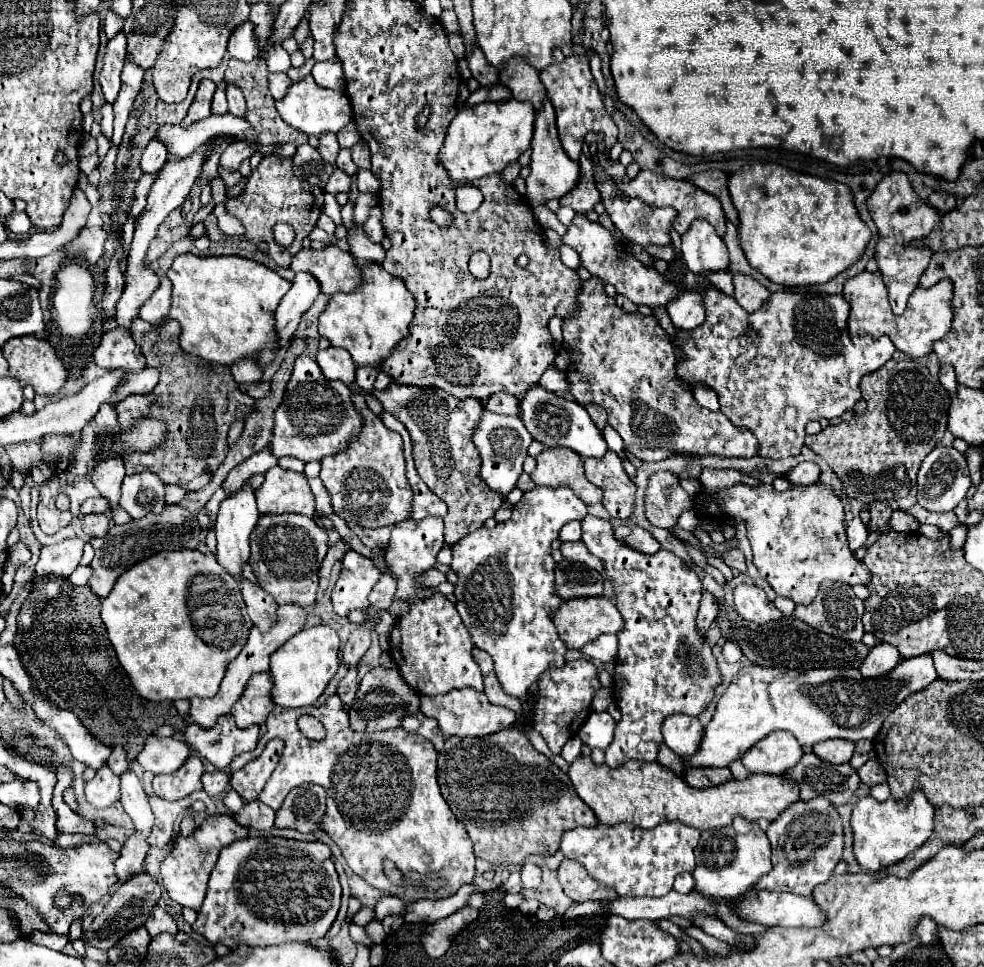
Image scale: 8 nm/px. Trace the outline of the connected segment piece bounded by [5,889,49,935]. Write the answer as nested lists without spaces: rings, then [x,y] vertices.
[[[5,889],[5,893],[13,897],[15,917],[21,921],[21,931],[23,931],[23,935],[27,935],[27,933],[31,933],[31,931],[35,931],[35,929],[45,931],[45,933],[49,931],[47,923],[41,919],[41,915],[37,915],[37,911],[35,911],[29,903],[25,903],[23,899],[19,899],[19,897],[17,897],[15,893],[11,893],[9,889]]]

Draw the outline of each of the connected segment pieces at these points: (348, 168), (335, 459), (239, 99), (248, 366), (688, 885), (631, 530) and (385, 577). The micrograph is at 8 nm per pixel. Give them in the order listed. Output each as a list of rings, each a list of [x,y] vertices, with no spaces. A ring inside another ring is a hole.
[[[341,149],[341,151],[339,151],[339,157],[337,157],[337,161],[335,161],[335,167],[341,169],[341,171],[345,171],[345,173],[351,175],[351,177],[359,171],[357,165],[353,163],[353,159],[351,159],[351,151],[349,151],[349,149]]]
[[[371,411],[365,413],[363,433],[355,441],[351,441],[345,453],[321,459],[319,477],[333,497],[335,513],[345,519],[347,525],[377,529],[407,519],[411,511],[411,487],[405,477],[401,435],[389,431]]]
[[[235,85],[227,87],[227,101],[229,101],[229,113],[231,115],[245,117],[247,107],[245,107],[245,99],[243,99],[243,93],[239,87],[235,87]]]
[[[241,359],[237,363],[231,365],[231,373],[233,373],[233,379],[237,381],[237,385],[241,383],[255,383],[261,379],[261,369],[257,365],[253,365],[253,361],[249,359]]]
[[[681,873],[681,875],[675,879],[673,889],[679,891],[679,893],[689,893],[689,891],[693,889],[693,885],[695,885],[695,881],[693,881],[691,873]]]
[[[617,525],[615,527],[615,537],[625,541],[629,547],[641,551],[641,553],[647,553],[647,555],[653,555],[655,551],[661,549],[659,541],[645,529],[641,527],[627,527],[627,525]]]
[[[383,573],[373,591],[369,593],[369,603],[375,605],[377,609],[389,609],[395,597],[395,579],[389,573]]]

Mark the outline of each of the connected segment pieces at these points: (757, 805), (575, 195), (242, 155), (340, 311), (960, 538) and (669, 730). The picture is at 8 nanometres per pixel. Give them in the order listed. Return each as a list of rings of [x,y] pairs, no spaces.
[[[577,757],[569,767],[569,779],[577,795],[593,809],[601,825],[633,823],[641,829],[657,827],[663,821],[681,821],[695,829],[721,829],[737,815],[747,821],[769,819],[775,821],[791,803],[799,801],[799,789],[779,775],[751,775],[745,781],[729,781],[709,789],[693,789],[685,785],[681,775],[659,763],[627,761],[611,769],[595,765],[589,757]]]
[[[581,155],[579,167],[581,167],[579,185],[571,193],[561,197],[559,203],[575,209],[575,213],[579,215],[585,215],[587,211],[593,211],[597,203],[601,203],[601,195],[597,193],[597,185],[593,181],[593,163],[585,155]]]
[[[237,139],[237,141],[233,141],[233,143],[227,145],[227,149],[225,149],[223,155],[221,155],[219,165],[221,165],[221,169],[225,169],[225,171],[239,171],[241,161],[245,161],[247,157],[251,157],[253,153],[255,153],[255,151],[251,149],[251,141],[247,141],[247,139]]]
[[[371,263],[363,269],[363,285],[355,293],[337,293],[331,297],[329,305],[319,315],[319,335],[329,339],[333,347],[347,349],[357,367],[381,369],[381,365],[385,363],[385,357],[389,357],[389,353],[397,347],[397,343],[407,337],[413,315],[415,315],[415,297],[407,291],[405,283],[399,277],[389,275],[381,265]]]
[[[955,527],[949,533],[949,547],[951,549],[961,549],[963,541],[965,541],[965,533],[967,533],[967,527]]]
[[[669,715],[663,721],[663,739],[677,755],[691,755],[703,735],[703,725],[693,715]]]

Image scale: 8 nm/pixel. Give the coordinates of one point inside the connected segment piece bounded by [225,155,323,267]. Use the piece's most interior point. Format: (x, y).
(272, 195)

